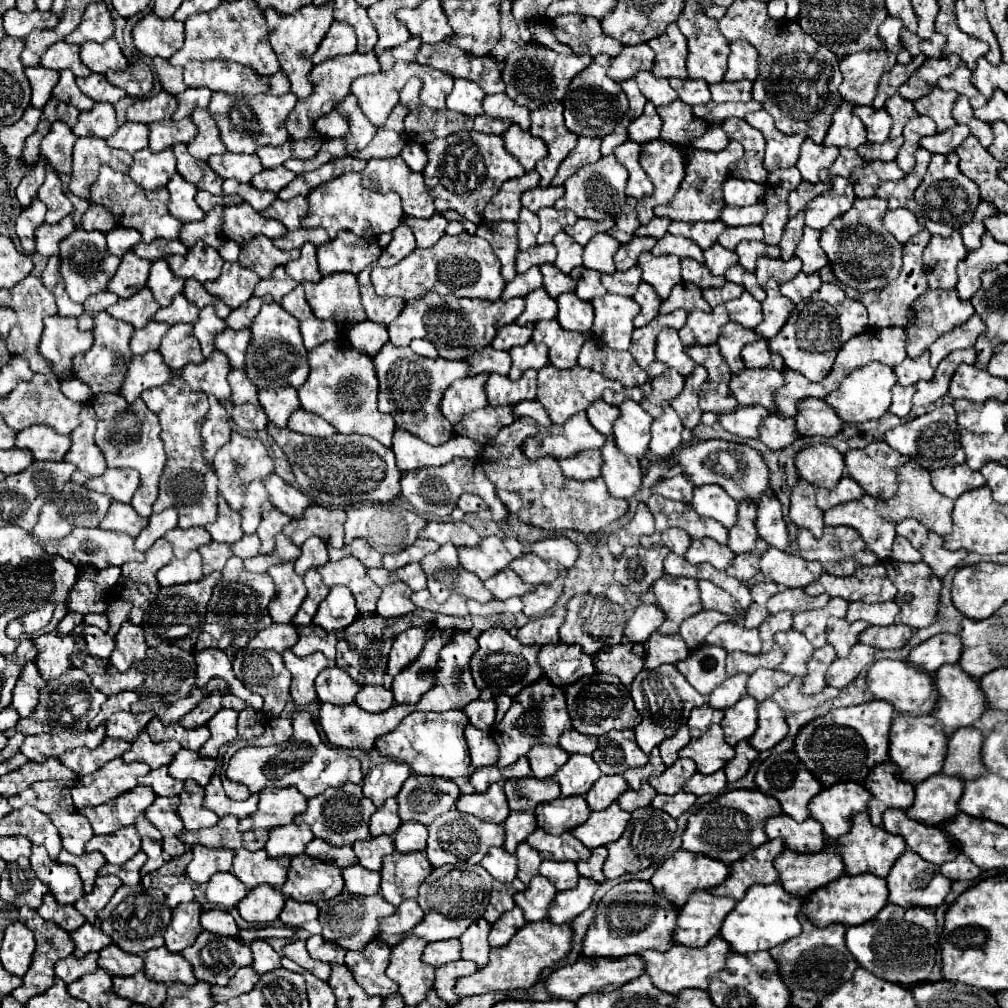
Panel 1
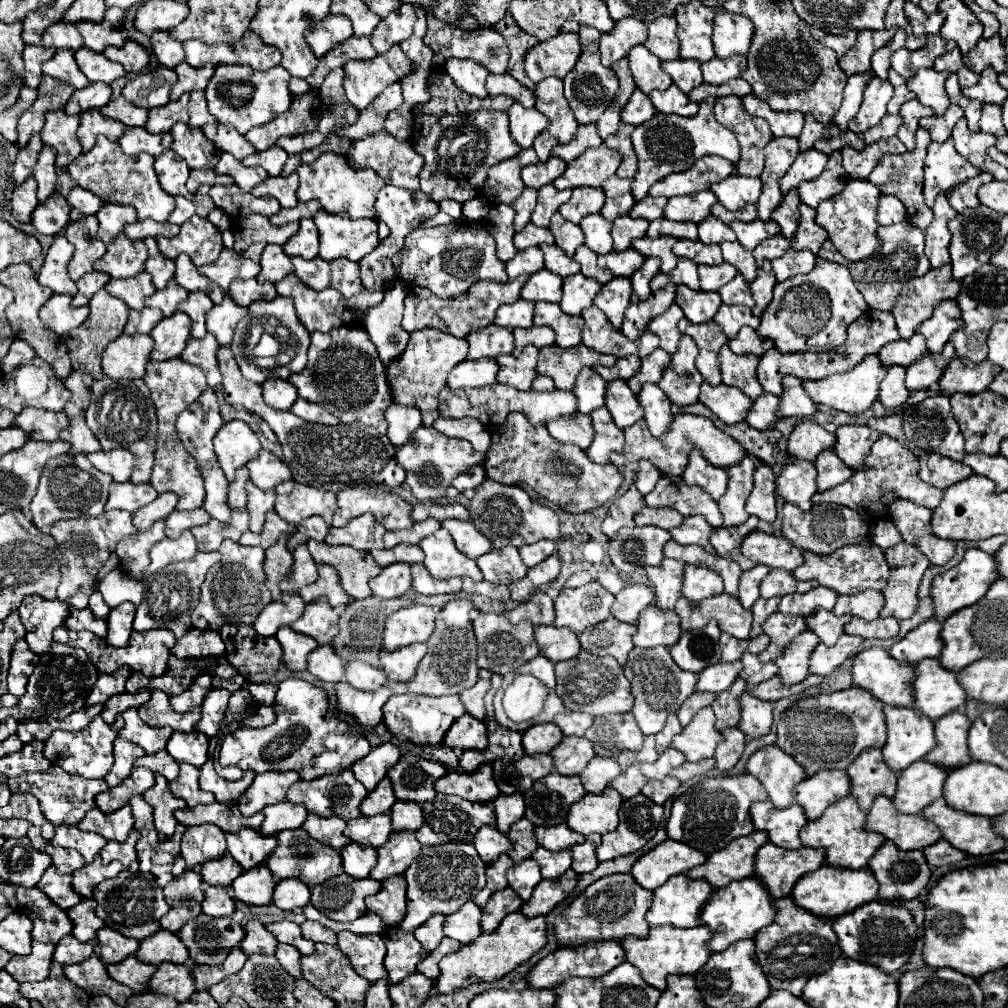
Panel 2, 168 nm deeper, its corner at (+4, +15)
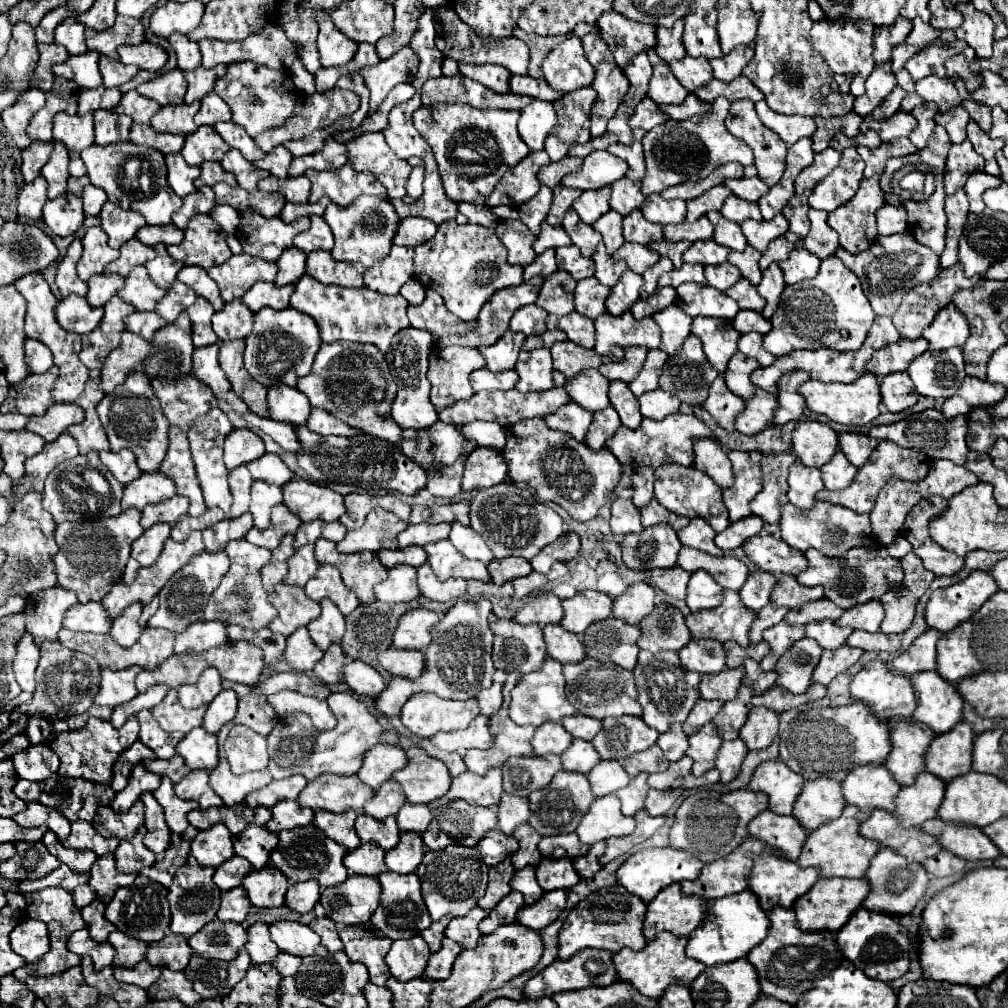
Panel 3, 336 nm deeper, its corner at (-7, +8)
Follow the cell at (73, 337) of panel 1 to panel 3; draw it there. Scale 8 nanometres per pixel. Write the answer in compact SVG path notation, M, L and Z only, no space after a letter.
M69 295L65 297L57 309L57 323L65 329L65 331L73 331L79 335L85 335L89 331L93 331L101 319L103 319L103 309L95 309L87 303L85 297L79 295Z

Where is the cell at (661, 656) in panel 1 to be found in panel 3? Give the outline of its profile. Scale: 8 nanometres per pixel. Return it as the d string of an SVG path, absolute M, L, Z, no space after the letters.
M657 603L651 615L639 623L639 627L639 647L651 653L681 651L691 641L691 631L685 625L685 617L679 609L667 603Z

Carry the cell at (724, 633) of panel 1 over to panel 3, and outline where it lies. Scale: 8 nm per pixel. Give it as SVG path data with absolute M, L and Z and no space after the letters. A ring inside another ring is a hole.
M725 591L725 599L715 609L701 609L687 615L687 627L691 635L703 635L693 639L719 639L719 641L737 641L747 647L749 631L755 621L755 611L745 607L737 591ZM717 635L717 637L707 637Z

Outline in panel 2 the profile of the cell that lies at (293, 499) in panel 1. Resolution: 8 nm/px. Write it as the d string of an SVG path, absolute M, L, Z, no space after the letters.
M260 450L256 460L250 460L246 468L250 472L250 480L262 490L274 490L280 482L292 480L290 468L268 450Z

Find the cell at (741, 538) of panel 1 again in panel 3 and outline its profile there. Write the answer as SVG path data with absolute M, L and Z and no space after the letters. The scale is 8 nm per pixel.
M729 451L729 459L733 463L735 485L723 491L723 501L729 509L731 523L745 519L751 515L749 503L761 491L761 467L751 459L749 453L743 451Z

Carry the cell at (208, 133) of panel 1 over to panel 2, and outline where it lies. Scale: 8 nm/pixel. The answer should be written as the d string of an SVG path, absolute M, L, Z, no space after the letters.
M192 92L192 94L190 94L188 114L190 114L188 126L192 126L192 128L202 128L204 124L214 124L214 122L216 122L216 118L214 118L214 116L208 112L208 108L206 108L204 92Z

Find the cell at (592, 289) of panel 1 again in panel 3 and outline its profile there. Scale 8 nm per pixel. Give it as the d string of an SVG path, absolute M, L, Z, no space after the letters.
M599 243L597 251L593 253L591 259L595 261L595 277L599 279L599 283L603 283L607 287L615 287L617 281L621 279L621 275L627 271L625 263L615 263L615 259L605 255L603 243Z

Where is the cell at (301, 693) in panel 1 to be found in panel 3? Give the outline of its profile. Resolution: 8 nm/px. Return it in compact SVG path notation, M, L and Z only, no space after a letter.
M299 627L293 635L287 637L287 649L285 649L285 659L291 669L295 671L311 671L315 663L323 657L325 653L311 643L311 637L305 627Z

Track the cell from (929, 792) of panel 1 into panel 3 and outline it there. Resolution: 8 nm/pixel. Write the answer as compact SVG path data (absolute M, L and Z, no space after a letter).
M923 771L913 785L901 787L899 799L895 799L895 817L903 827L917 827L927 819L937 817L937 811L945 797L947 781L933 773Z

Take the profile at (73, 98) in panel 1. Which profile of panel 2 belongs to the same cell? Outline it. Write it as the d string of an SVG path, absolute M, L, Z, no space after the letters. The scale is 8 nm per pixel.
M58 50L52 56L52 60L44 62L42 72L52 76L52 78L64 80L66 84L70 84L74 88L84 88L84 86L90 84L88 78L80 72L80 68L76 68L76 60L74 60L74 52L72 50Z

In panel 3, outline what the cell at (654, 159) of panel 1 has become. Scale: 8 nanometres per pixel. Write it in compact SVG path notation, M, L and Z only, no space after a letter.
M725 97L715 99L713 111L703 117L691 117L685 121L665 121L663 125L653 127L647 131L643 137L643 151L645 151L645 163L647 163L647 175L641 181L641 193L655 195L661 193L667 187L679 185L683 181L699 181L707 177L715 167L725 165L725 163L741 163L741 165L751 165L753 163L753 151L751 147L733 137L725 129L725 117L729 111L731 101Z

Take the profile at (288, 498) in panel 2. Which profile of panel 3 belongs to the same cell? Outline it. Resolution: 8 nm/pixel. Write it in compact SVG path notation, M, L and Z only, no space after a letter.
M295 477L287 487L283 487L285 507L297 515L303 523L321 519L321 521L339 521L345 513L343 497L329 487L309 483Z

